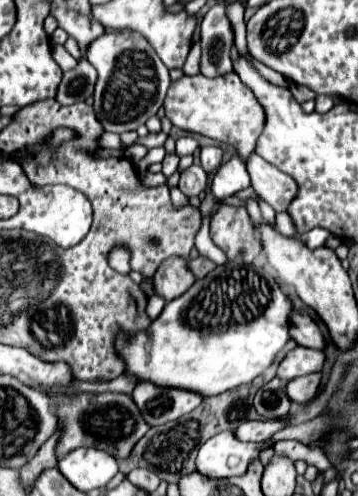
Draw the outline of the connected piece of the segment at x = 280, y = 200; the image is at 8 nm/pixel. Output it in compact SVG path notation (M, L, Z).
M257 153L247 159L247 171L251 175L251 187L255 189L255 193L277 213L287 211L291 199L295 197L297 183L275 165L261 159Z

